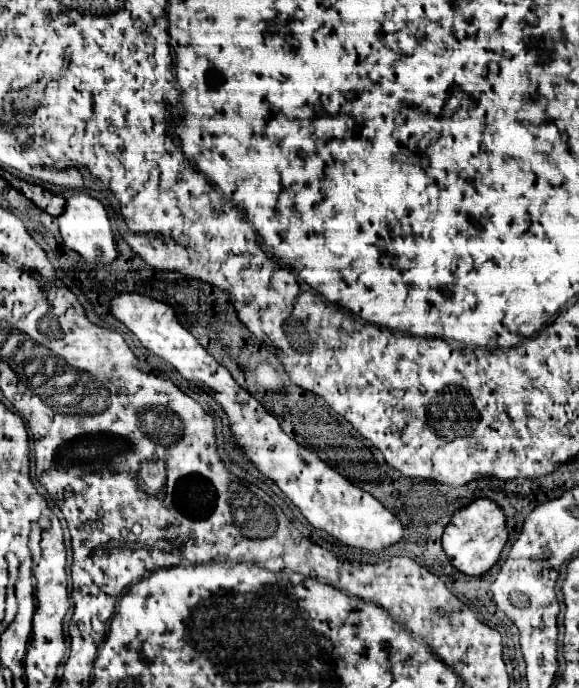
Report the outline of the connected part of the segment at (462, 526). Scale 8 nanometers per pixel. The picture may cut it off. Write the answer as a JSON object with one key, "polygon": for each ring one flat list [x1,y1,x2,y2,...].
{"polygon":[[478,498,478,500,470,502,468,506,460,508,458,512,454,512,454,516,442,536,442,548,448,554,448,558,452,560,456,570,460,570,468,576,482,576,498,562,500,552,504,550,504,546,508,542,508,534,510,534,510,530,508,530,502,508,488,498]]}

